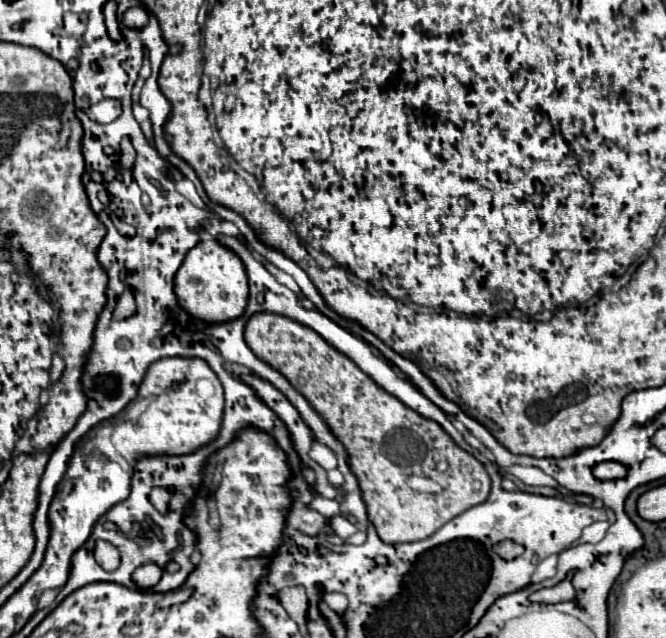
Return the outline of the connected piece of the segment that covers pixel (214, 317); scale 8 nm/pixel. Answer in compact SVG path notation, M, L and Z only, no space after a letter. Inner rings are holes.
M218 240L198 242L184 258L174 276L174 294L178 306L192 318L206 324L222 324L244 314L248 304L248 276L236 252L222 246Z

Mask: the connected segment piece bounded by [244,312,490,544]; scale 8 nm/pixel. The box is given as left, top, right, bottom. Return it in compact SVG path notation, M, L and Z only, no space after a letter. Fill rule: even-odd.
M258 312L248 320L244 338L260 360L280 370L292 382L292 386L296 386L296 390L300 390L308 398L316 412L328 422L336 438L344 442L350 456L350 468L356 474L364 494L368 518L376 526L376 532L384 542L400 544L424 540L464 510L482 504L488 498L490 476L470 452L456 446L456 442L444 432L444 428L438 422L422 418L396 396L382 390L346 354L330 346L312 328L280 314Z

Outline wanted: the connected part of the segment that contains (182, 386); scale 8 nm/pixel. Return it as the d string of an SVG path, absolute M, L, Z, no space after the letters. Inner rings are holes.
M180 356L160 358L146 370L136 400L118 414L112 444L130 468L134 468L136 460L144 454L188 454L216 438L222 410L222 384L206 360Z

